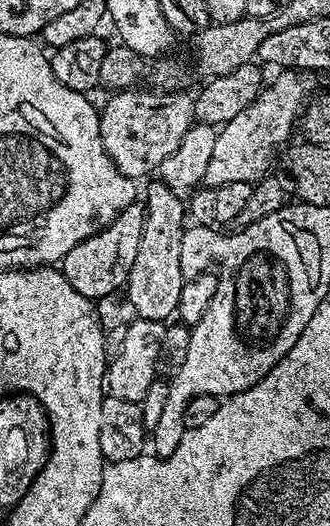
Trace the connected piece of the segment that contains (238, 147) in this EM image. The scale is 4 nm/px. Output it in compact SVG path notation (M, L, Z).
M282 71L277 75L279 77L271 85L269 82L263 88L261 95L252 103L248 103L248 107L244 107L244 111L240 111L240 115L236 115L236 119L228 119L228 123L224 123L217 130L216 147L212 151L212 160L209 161L208 171L206 172L205 184L207 186L217 187L224 183L244 183L245 181L258 183L258 180L269 171L270 164L273 161L275 164L283 146L291 140L291 138L289 139L290 132L293 129L295 132L296 122L299 120L300 114L308 101L306 81L302 78L305 76L298 71Z

